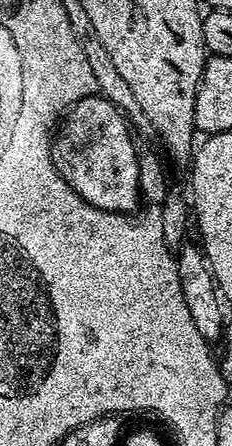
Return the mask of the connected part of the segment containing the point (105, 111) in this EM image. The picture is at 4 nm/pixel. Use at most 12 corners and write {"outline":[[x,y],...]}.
{"outline":[[106,96],[64,113],[49,153],[101,211],[143,200],[139,148]]}

